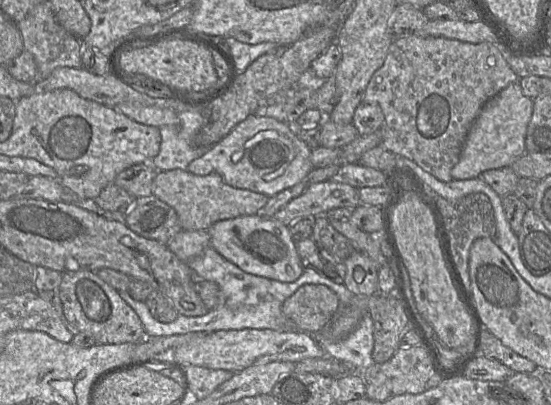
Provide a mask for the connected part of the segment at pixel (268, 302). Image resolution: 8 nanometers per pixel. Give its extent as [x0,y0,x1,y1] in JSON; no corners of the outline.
[118,247,354,336]

